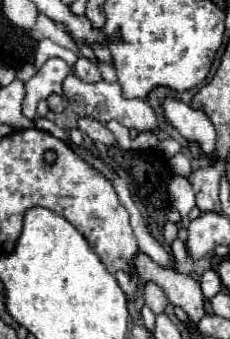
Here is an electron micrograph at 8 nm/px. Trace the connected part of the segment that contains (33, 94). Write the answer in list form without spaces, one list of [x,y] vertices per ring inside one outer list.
[[[54,57],[54,59],[48,59],[42,69],[26,83],[26,101],[22,103],[22,113],[34,121],[34,127],[42,129],[42,131],[48,131],[60,139],[66,137],[66,133],[62,129],[58,129],[52,121],[44,119],[38,115],[36,111],[36,105],[40,99],[46,99],[48,95],[52,93],[64,93],[64,79],[68,77],[70,73],[70,67],[66,65],[66,61]]]

